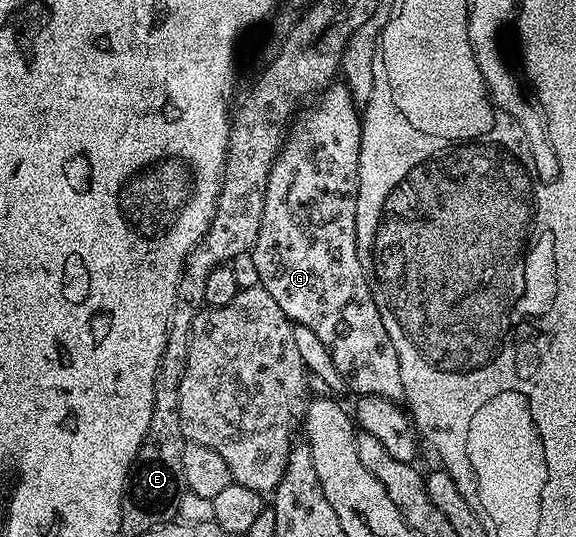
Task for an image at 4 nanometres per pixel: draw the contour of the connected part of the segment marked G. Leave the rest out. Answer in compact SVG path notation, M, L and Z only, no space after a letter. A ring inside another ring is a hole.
M343 82L330 84L313 102L314 104L305 113L302 111L292 121L287 132L287 139L282 143L281 149L278 150L277 157L273 160L273 165L269 171L259 238L253 243L251 249L255 267L261 280L260 287L265 288L267 294L271 294L271 298L275 298L275 302L279 302L279 310L283 310L283 314L287 314L287 318L292 320L294 325L307 326L307 330L312 330L319 337L319 342L323 342L323 346L327 346L327 350L331 354L331 362L335 362L339 374L344 376L345 388L348 391L353 391L353 394L357 396L378 396L379 398L400 401L404 397L405 391L403 390L403 378L399 374L399 358L395 354L395 346L387 334L387 326L383 326L383 318L375 306L371 281L366 276L365 268L361 265L361 259L357 253L357 175L359 174L362 113Z

